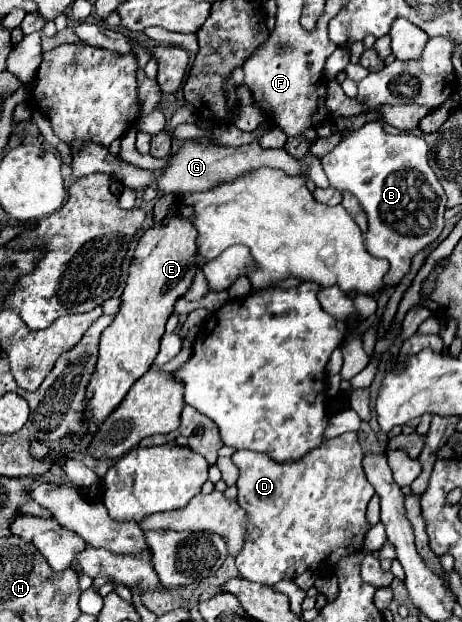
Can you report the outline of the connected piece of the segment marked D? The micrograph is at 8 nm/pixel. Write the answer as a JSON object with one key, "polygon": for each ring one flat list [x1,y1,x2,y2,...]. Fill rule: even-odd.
{"polygon":[[356,432,324,440,316,452,308,452,296,464,276,464,268,456,248,450,238,450,232,462,240,468,236,500,248,516,246,540,236,556,242,578,274,586,302,572,330,572,340,558,364,548,366,506,374,488,360,464,362,450]]}

